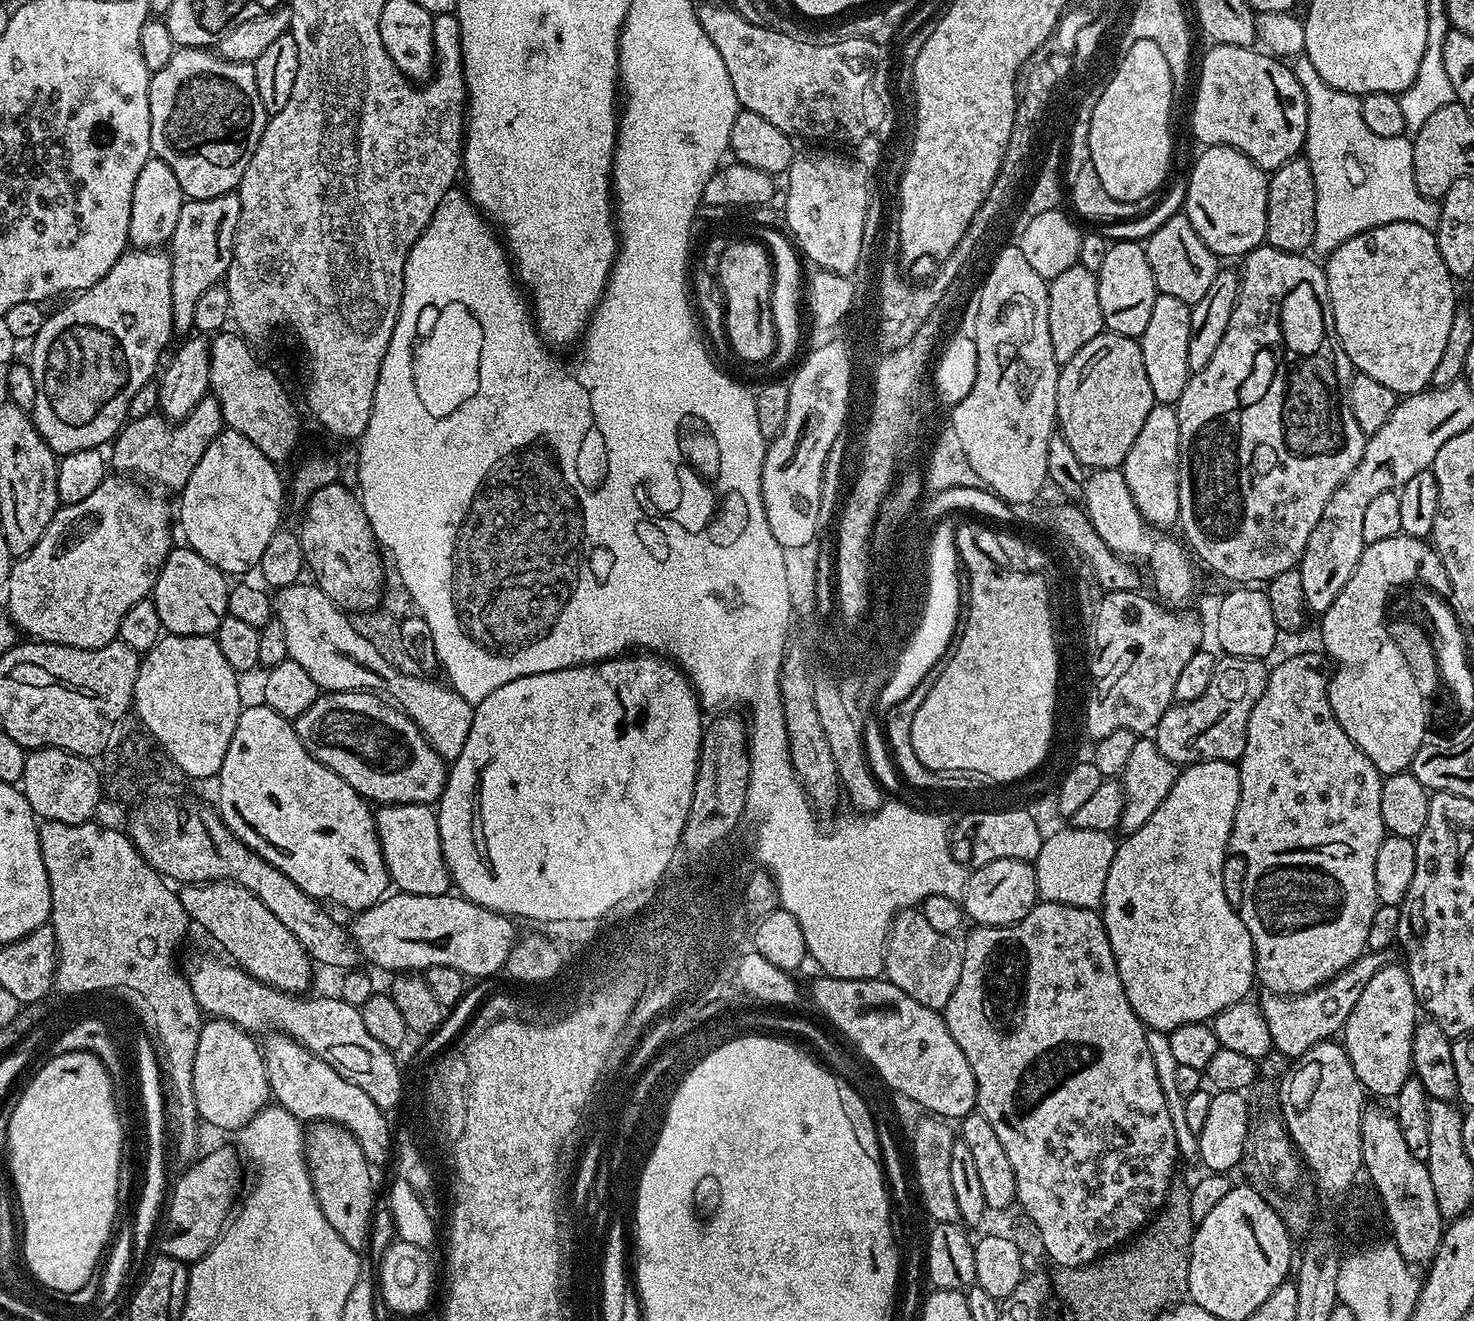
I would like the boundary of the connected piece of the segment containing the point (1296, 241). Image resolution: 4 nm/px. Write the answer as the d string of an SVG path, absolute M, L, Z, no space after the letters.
M1303 155L1288 160L1268 176L1268 201L1266 202L1266 234L1264 239L1272 248L1287 252L1307 253L1314 238L1314 174L1310 174L1310 162Z

